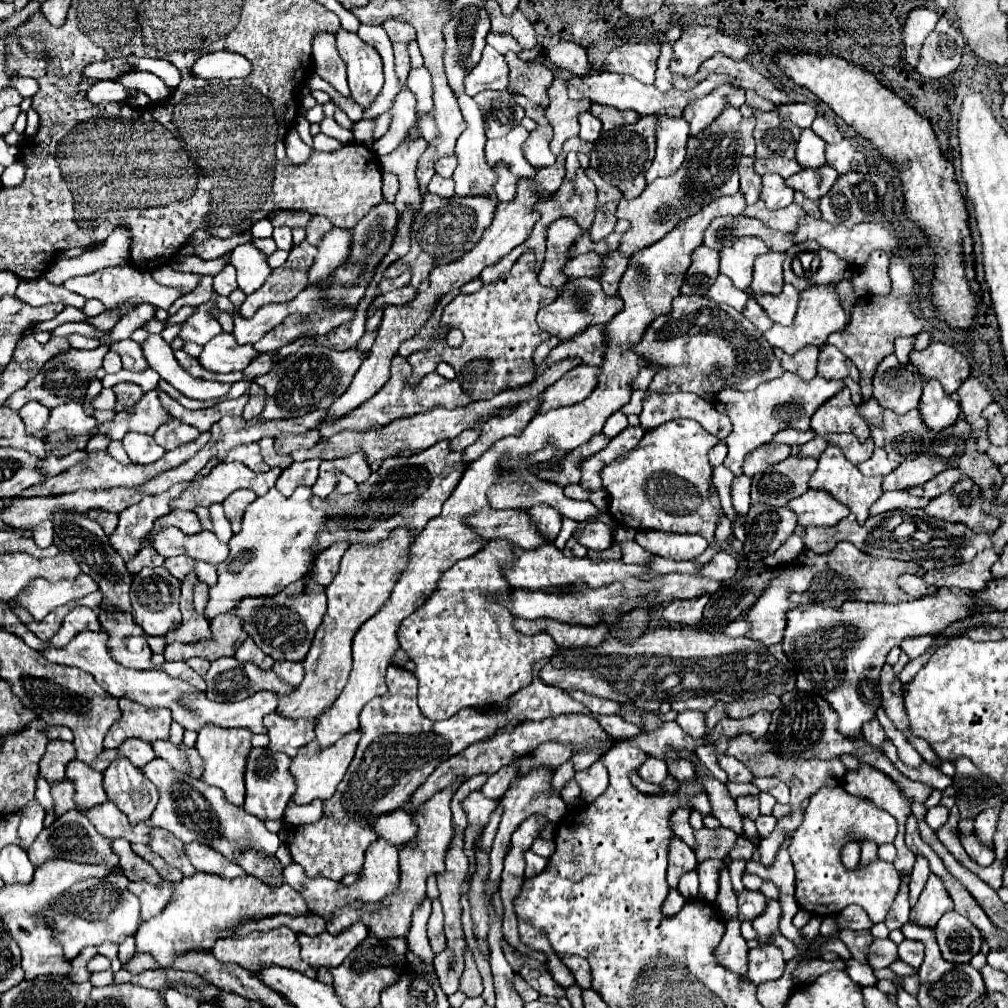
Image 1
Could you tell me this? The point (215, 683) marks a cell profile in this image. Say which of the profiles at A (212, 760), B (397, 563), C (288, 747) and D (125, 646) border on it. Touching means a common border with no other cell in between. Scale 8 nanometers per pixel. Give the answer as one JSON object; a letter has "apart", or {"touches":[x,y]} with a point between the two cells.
{"A":"apart","B":{"touches":[290,693]},"C":"apart","D":"apart"}

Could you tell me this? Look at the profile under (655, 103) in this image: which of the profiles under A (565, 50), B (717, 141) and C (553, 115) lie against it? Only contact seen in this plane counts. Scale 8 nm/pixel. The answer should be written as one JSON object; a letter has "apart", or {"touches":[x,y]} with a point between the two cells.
{"A":{"touches":[584,75]},"B":"apart","C":{"touches":[574,97]}}

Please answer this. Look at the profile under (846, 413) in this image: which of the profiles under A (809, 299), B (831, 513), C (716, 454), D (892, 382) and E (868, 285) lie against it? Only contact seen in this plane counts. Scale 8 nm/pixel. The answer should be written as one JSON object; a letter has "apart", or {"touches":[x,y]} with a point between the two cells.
{"A":"apart","B":"apart","C":"apart","D":"apart","E":"apart"}

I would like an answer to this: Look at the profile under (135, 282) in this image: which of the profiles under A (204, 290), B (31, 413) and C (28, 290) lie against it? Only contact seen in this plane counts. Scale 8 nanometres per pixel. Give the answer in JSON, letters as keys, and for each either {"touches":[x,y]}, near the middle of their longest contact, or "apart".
{"A":{"touches":[174,301]},"B":"apart","C":{"touches":[74,292]}}

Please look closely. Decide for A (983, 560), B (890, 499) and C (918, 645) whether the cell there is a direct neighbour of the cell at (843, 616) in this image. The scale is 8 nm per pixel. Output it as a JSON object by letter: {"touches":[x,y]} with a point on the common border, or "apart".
{"A":{"touches":[957,588]},"B":"apart","C":{"touches":[916,637]}}

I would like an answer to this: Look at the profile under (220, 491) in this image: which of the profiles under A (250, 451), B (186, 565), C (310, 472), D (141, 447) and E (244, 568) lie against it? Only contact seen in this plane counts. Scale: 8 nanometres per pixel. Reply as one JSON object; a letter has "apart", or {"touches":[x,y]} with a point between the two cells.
{"A":{"touches":[247,466]},"B":"apart","C":{"touches":[278,477]},"D":"apart","E":{"touches":[267,492]}}

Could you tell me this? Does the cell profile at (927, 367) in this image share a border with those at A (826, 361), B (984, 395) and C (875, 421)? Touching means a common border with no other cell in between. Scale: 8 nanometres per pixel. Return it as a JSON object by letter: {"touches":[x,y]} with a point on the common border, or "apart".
{"A":"apart","B":{"touches":[963,382]},"C":"apart"}

